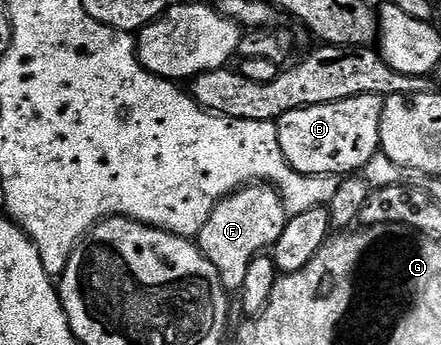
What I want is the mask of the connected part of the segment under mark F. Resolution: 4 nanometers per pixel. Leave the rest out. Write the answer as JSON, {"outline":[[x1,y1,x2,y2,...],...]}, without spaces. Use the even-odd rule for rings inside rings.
{"outline":[[267,183,246,185,243,189,238,189,219,201,214,207,210,219,206,219,206,227,202,227,202,231,198,235,198,244,200,250,206,255,206,259,210,259,210,263,214,263,225,289,229,291,243,289,246,283,246,273,250,271,250,263,255,257,271,250,278,235,282,235,282,227,286,227,289,216,278,190]]}

